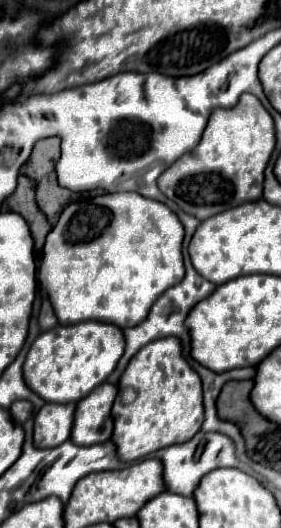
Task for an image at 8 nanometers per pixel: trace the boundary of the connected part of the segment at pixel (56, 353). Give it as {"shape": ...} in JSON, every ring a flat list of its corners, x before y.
{"shape":[[100,321,58,325,44,331,32,343,22,373,26,385,48,403,76,403,94,387,102,385,124,353,124,333,120,327]]}

